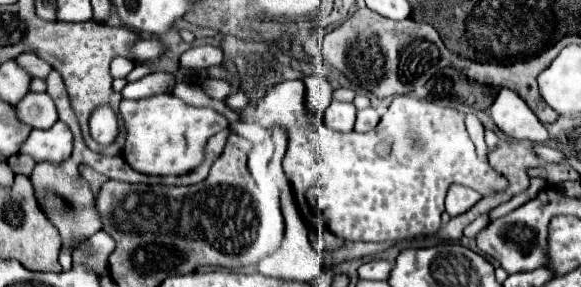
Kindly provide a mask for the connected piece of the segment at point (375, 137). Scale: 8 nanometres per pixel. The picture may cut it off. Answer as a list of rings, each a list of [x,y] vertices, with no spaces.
[[[283,81],[283,83],[277,83],[277,85],[269,87],[265,91],[265,95],[257,101],[257,115],[259,115],[259,123],[265,125],[267,129],[273,129],[275,125],[281,125],[281,127],[287,129],[289,145],[287,145],[287,153],[283,157],[283,171],[287,169],[287,179],[293,185],[293,191],[301,193],[301,189],[303,189],[303,193],[305,193],[305,197],[316,215],[318,213],[323,215],[321,218],[318,218],[318,224],[329,229],[333,235],[337,235],[341,239],[347,239],[347,241],[373,241],[373,243],[381,243],[381,241],[403,241],[403,239],[435,235],[437,229],[441,227],[441,215],[445,211],[443,201],[445,201],[449,185],[457,183],[457,185],[471,187],[477,193],[481,193],[483,197],[489,197],[489,193],[501,193],[501,189],[505,189],[505,185],[507,185],[507,181],[505,181],[505,177],[501,177],[501,173],[493,171],[489,163],[481,163],[479,157],[475,155],[475,145],[469,139],[467,129],[465,129],[465,115],[461,111],[453,109],[455,117],[425,117],[425,101],[423,99],[415,99],[415,97],[407,97],[407,95],[397,95],[391,101],[387,113],[381,117],[379,125],[373,131],[367,131],[367,133],[355,133],[355,131],[351,131],[351,133],[335,133],[331,129],[325,129],[323,125],[313,125],[311,123],[311,115],[305,113],[305,85],[303,85],[303,81]]]

